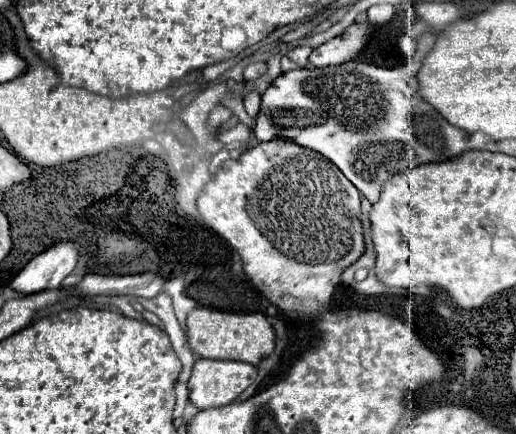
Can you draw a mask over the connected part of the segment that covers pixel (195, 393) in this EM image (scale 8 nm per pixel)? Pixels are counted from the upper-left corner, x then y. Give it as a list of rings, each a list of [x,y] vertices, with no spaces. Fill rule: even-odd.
[[[197,359],[189,379],[189,399],[199,409],[235,401],[257,377],[257,367],[243,361]]]

